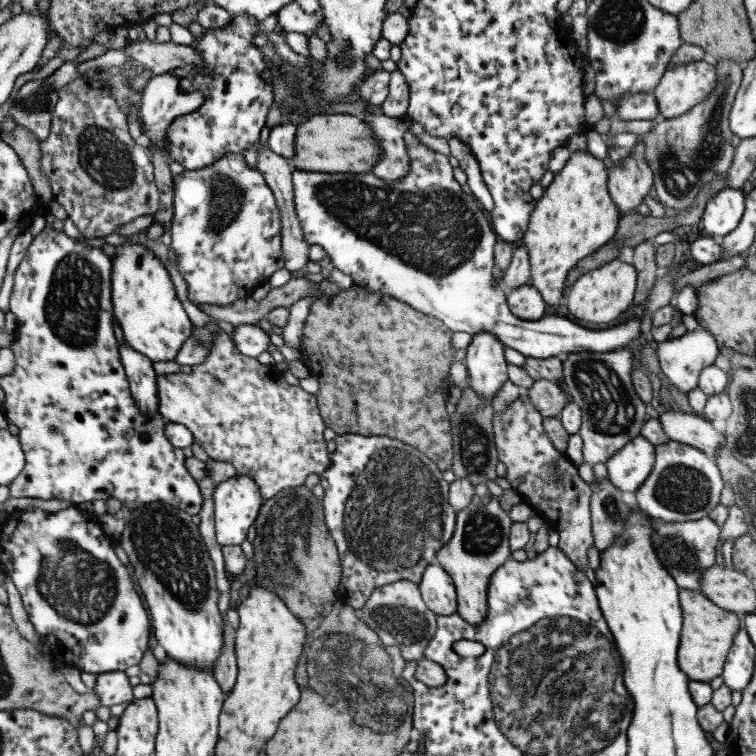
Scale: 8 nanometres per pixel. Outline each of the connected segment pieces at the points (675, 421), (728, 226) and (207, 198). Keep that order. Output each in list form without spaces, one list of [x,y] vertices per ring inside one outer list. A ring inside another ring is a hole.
[[[667,409],[662,414],[652,414],[659,421],[661,430],[669,441],[692,446],[714,458],[717,449],[724,446],[724,436],[717,431],[711,421],[693,414]]]
[[[721,189],[710,197],[700,217],[702,232],[718,239],[729,234],[744,211],[744,195],[740,189]]]
[[[225,154],[223,158],[219,158],[217,162],[213,162],[211,166],[207,168],[199,168],[199,170],[183,170],[179,174],[172,176],[173,181],[173,198],[172,198],[172,219],[171,226],[168,228],[167,235],[165,237],[166,244],[177,256],[176,260],[177,270],[181,274],[186,284],[187,300],[198,308],[199,304],[215,304],[215,306],[229,306],[231,302],[237,302],[237,300],[247,299],[253,294],[255,288],[259,288],[261,283],[266,281],[276,270],[279,270],[284,266],[284,260],[282,257],[280,247],[280,230],[281,221],[278,213],[278,208],[275,202],[275,197],[271,192],[271,189],[266,185],[264,178],[257,170],[250,168],[244,162],[244,159],[240,154]]]

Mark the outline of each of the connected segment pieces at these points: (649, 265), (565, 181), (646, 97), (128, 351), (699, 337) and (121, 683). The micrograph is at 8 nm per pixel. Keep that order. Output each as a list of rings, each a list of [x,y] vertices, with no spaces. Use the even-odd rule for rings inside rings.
[[[645,239],[634,247],[632,265],[636,270],[636,287],[631,302],[633,305],[646,301],[656,281],[657,265],[654,261],[654,251],[655,244],[652,240]]]
[[[587,151],[570,152],[569,160],[565,162],[565,166],[554,173],[552,181],[534,202],[533,210],[529,213],[529,220],[519,243],[523,244],[529,255],[529,284],[537,289],[547,308],[556,307],[561,302],[561,298],[564,296],[563,292],[565,292],[564,282],[567,271],[572,269],[581,258],[585,258],[607,243],[617,230],[621,214],[607,192],[607,175],[608,172],[604,168],[603,162],[594,158]]]
[[[651,93],[625,94],[614,104],[614,112],[621,120],[656,120],[657,103]]]
[[[126,342],[118,344],[121,366],[128,382],[130,397],[141,414],[157,410],[156,374],[152,361],[133,350]]]
[[[699,326],[656,344],[661,372],[679,392],[685,394],[697,388],[699,371],[711,365],[718,353],[715,339]]]
[[[123,671],[99,673],[95,677],[96,681],[91,691],[96,693],[101,706],[127,704],[133,700],[131,697],[132,686],[129,685],[127,678]]]

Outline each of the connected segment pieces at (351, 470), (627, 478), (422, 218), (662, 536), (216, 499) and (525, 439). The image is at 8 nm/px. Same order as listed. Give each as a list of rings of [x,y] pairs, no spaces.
[[[342,434],[335,435],[333,439],[326,442],[329,462],[325,470],[319,475],[318,483],[323,488],[323,497],[320,500],[325,525],[330,536],[335,540],[335,546],[340,560],[340,584],[336,593],[336,600],[350,606],[352,609],[361,608],[369,598],[372,590],[396,581],[420,582],[423,570],[435,562],[436,552],[441,549],[451,538],[456,513],[448,503],[448,483],[442,479],[438,468],[421,452],[412,446],[397,439],[389,438],[387,435],[361,435]]]
[[[637,435],[605,462],[606,478],[620,491],[635,492],[654,463],[654,445]]]
[[[409,128],[403,133],[402,139],[405,143],[407,150],[407,157],[409,157],[409,176],[405,176],[401,181],[386,181],[382,178],[377,178],[373,173],[323,173],[323,172],[308,172],[292,170],[292,189],[293,189],[293,204],[296,217],[298,218],[302,237],[304,241],[311,246],[311,244],[317,244],[321,246],[329,257],[332,268],[341,270],[343,274],[351,277],[353,283],[361,288],[364,288],[367,292],[382,292],[389,297],[408,305],[422,312],[427,316],[437,318],[438,321],[449,328],[453,332],[467,332],[467,334],[474,335],[482,332],[490,332],[501,344],[507,348],[513,348],[517,350],[524,357],[533,358],[549,358],[549,357],[563,357],[569,353],[576,352],[609,352],[610,350],[625,350],[634,341],[639,341],[642,338],[642,334],[639,330],[639,326],[643,324],[641,321],[642,315],[635,312],[634,315],[629,315],[627,321],[608,327],[606,329],[594,330],[581,327],[573,321],[567,319],[567,317],[561,315],[543,315],[537,320],[521,320],[514,314],[509,312],[506,304],[506,295],[501,289],[502,286],[498,282],[494,282],[492,278],[495,272],[494,260],[492,250],[494,244],[499,240],[496,234],[492,231],[491,224],[487,214],[482,210],[481,205],[474,199],[472,195],[466,194],[461,191],[461,186],[453,179],[452,167],[449,165],[448,158],[443,154],[433,152],[427,146],[417,141],[415,133],[411,133]]]
[[[645,514],[643,516],[651,526],[649,538],[661,566],[669,572],[669,576],[673,577],[680,589],[698,590],[703,570],[715,565],[715,547],[719,540],[720,528],[708,517],[693,521],[664,522],[653,520]]]
[[[236,474],[223,482],[218,482],[214,486],[212,496],[215,541],[220,546],[241,544],[246,538],[248,528],[254,525],[264,501],[261,500],[257,485],[252,478]]]
[[[522,392],[503,411],[494,413],[492,416],[493,444],[499,462],[505,465],[504,478],[510,483],[510,488],[520,494],[522,502],[532,510],[533,514],[541,518],[550,529],[557,532],[557,548],[567,556],[567,560],[583,572],[587,566],[587,549],[593,545],[591,533],[591,513],[589,513],[589,502],[592,493],[589,485],[577,475],[577,469],[571,464],[563,451],[555,450],[549,438],[542,429],[542,416],[529,402],[525,392]]]

